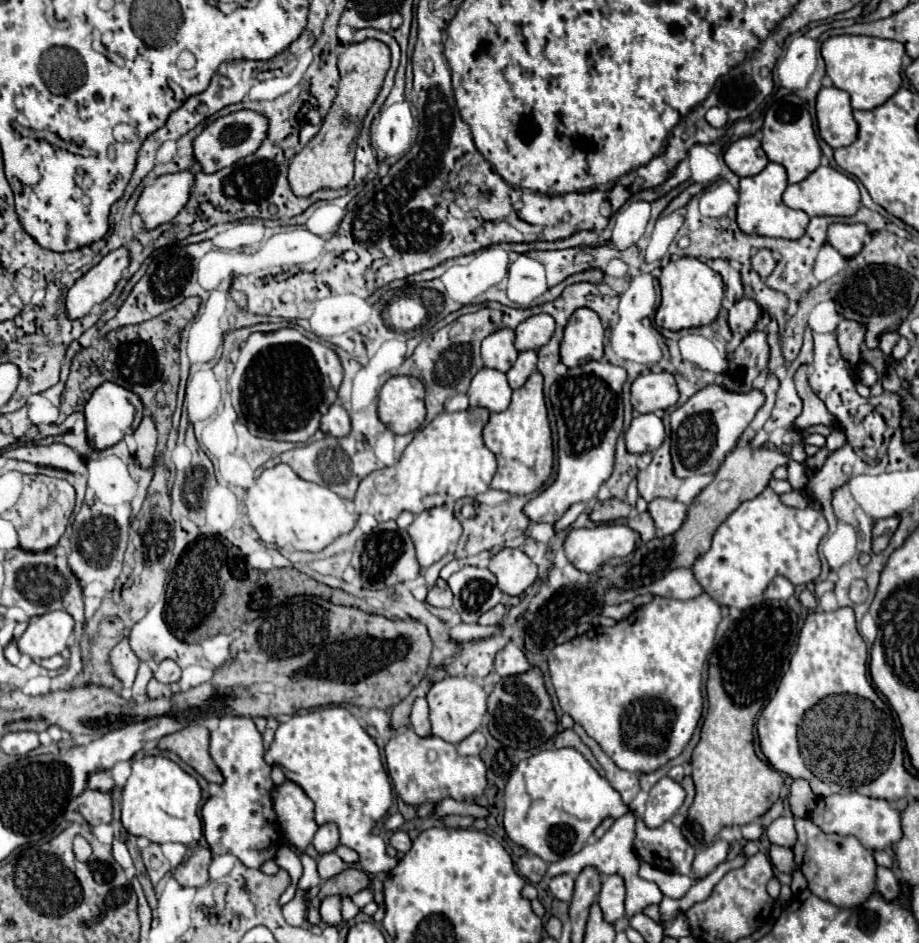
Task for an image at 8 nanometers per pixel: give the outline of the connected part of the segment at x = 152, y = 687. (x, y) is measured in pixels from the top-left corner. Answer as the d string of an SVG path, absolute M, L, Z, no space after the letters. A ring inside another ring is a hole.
M151 678L151 682L149 682L149 686L147 686L147 696L149 698L161 698L161 696L173 696L171 694L171 690L169 690L169 686L167 684L161 684L161 682L157 682L155 678Z

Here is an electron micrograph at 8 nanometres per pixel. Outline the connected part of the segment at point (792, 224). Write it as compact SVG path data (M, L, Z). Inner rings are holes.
M769 162L759 174L741 178L741 190L739 190L739 204L737 204L737 224L747 234L759 234L759 236L773 236L773 238L789 238L797 240L805 234L805 228L809 224L809 216L803 210L793 210L783 204L781 196L787 188L787 172L781 164Z

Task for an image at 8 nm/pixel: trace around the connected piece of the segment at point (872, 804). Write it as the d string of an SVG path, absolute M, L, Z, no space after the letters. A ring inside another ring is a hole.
M857 792L835 794L817 800L815 812L809 816L823 832L855 836L867 850L885 850L893 846L901 838L901 816L899 812L885 800L875 800Z

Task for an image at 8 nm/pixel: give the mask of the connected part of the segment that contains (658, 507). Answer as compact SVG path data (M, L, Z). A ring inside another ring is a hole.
M655 498L649 502L647 512L651 514L651 518L655 522L657 536L667 536L667 534L677 532L681 528L681 524L687 516L687 506L677 500Z

